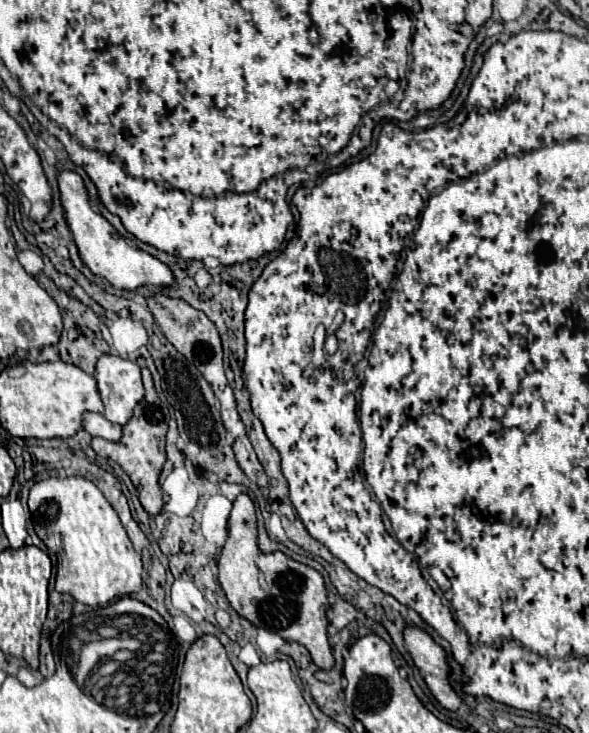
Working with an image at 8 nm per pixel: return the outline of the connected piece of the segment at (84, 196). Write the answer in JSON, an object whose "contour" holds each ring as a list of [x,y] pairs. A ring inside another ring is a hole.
{"contour":[[[70,170],[62,172],[58,176],[58,186],[60,186],[60,194],[62,194],[62,206],[66,210],[66,220],[74,234],[74,242],[80,250],[84,264],[96,276],[104,276],[114,288],[120,288],[120,290],[138,290],[144,286],[170,288],[176,284],[172,270],[164,262],[160,262],[158,258],[150,256],[148,252],[144,252],[140,248],[130,248],[126,244],[126,240],[116,232],[116,228],[102,214],[96,214],[90,208],[88,190],[84,186],[84,180],[76,172],[70,172]]]}

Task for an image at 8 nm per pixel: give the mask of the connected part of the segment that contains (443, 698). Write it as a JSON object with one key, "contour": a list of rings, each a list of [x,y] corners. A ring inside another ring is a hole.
{"contour":[[[408,626],[404,632],[404,640],[408,646],[408,652],[412,654],[412,660],[420,674],[424,676],[428,688],[436,696],[436,700],[446,708],[456,712],[464,700],[454,692],[450,684],[450,666],[446,660],[446,652],[422,630]]]}

